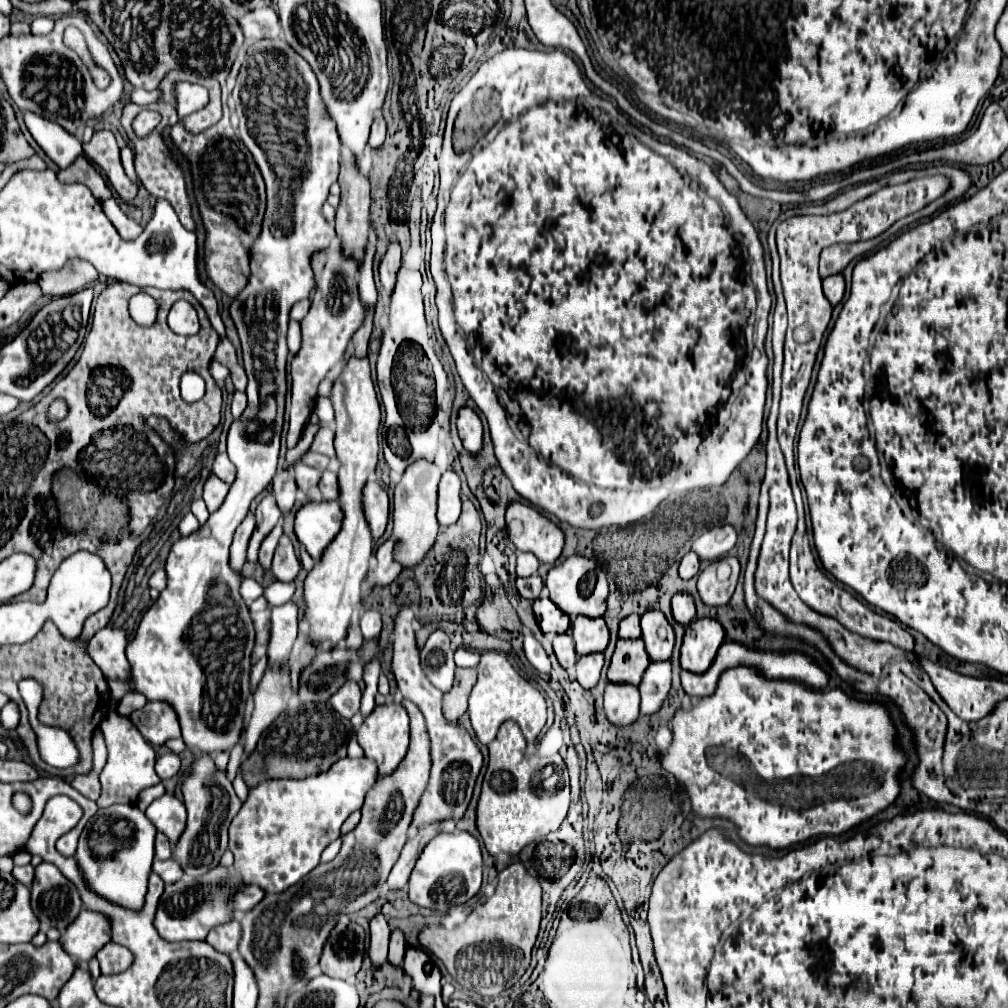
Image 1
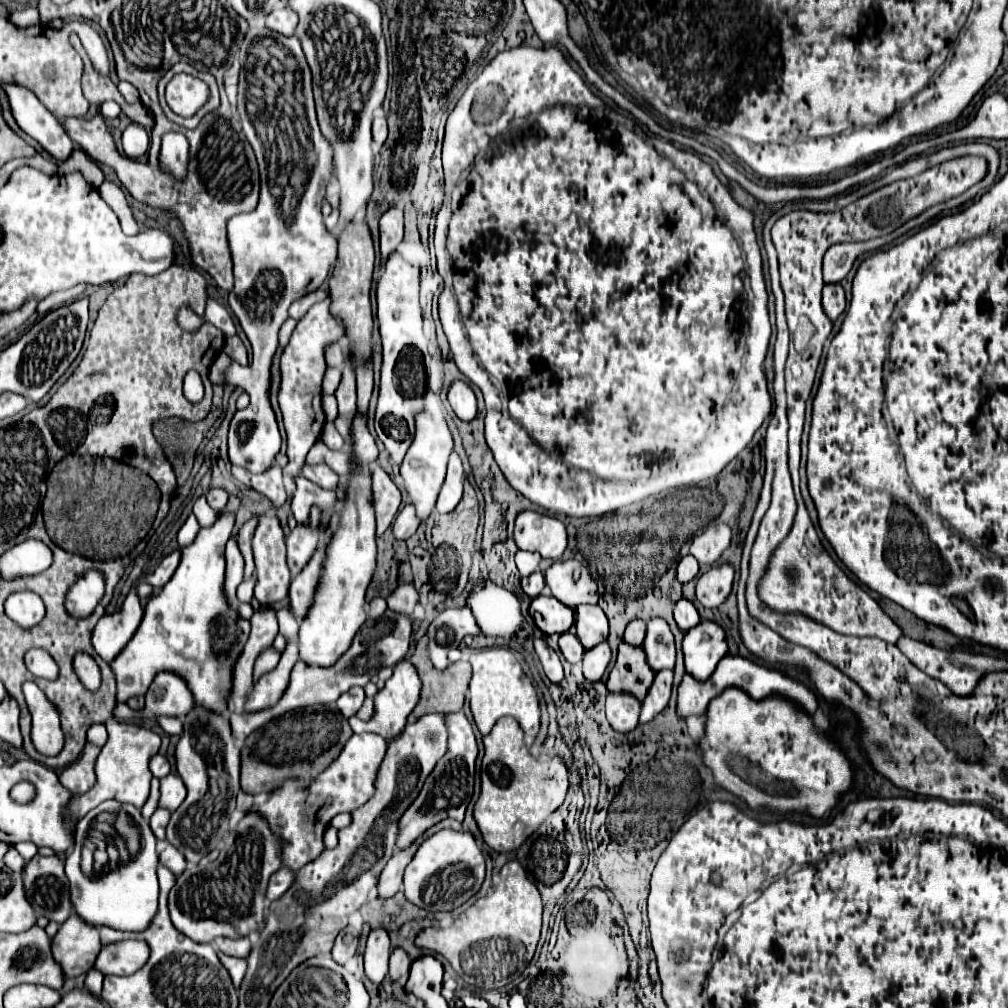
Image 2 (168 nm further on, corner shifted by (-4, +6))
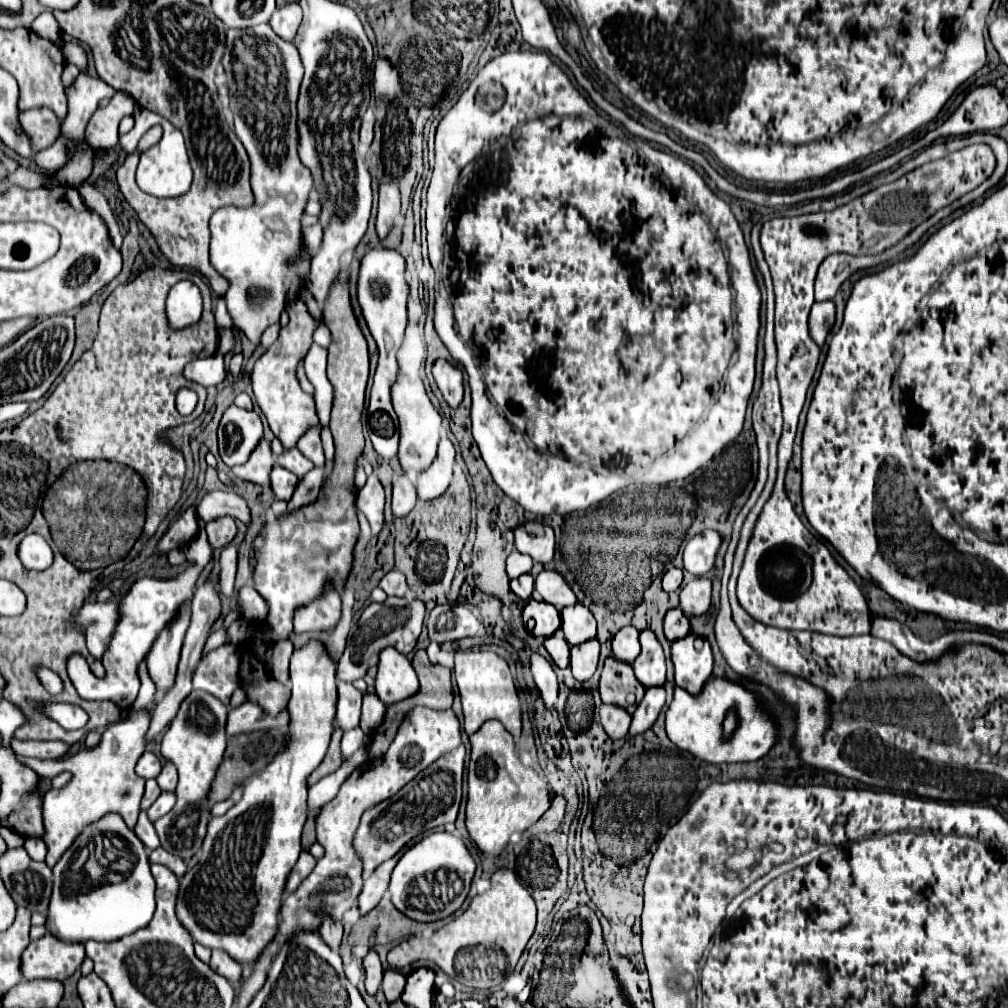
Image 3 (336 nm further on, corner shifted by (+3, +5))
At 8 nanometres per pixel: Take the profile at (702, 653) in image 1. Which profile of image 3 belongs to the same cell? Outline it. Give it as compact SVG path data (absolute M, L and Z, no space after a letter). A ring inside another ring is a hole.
M689 633L673 643L671 659L675 665L675 683L687 693L697 695L713 671L713 653L709 641Z

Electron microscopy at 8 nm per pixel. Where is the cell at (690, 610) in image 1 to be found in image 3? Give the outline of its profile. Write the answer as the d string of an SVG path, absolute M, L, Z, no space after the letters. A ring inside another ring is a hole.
M679 607L669 609L665 615L665 637L669 641L677 641L677 639L689 635L689 631L691 631L691 625L689 625L687 615Z

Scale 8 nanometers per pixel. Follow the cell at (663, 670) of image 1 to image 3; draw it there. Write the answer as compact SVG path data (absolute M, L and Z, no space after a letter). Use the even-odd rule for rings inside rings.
M649 687L645 691L643 701L639 703L639 707L633 713L633 721L631 721L629 733L631 735L645 733L655 723L655 719L659 717L663 705L665 705L665 689L663 687Z

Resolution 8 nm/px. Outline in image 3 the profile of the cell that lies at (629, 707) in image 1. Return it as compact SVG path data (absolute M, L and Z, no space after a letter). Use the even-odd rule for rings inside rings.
M601 705L599 707L599 717L601 717L601 725L607 731L607 735L611 739L623 739L629 731L629 723L631 723L631 715L623 709L623 707L613 707L613 705Z

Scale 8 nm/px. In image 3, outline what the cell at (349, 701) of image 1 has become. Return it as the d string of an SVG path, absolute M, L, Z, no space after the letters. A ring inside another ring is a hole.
M337 683L337 713L335 721L343 731L349 731L359 725L359 713L361 713L361 697L363 693L349 685L349 683Z

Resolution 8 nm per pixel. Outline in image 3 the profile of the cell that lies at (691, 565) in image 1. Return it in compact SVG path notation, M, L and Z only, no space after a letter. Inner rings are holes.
M673 567L673 569L669 569L663 575L663 589L665 591L675 591L675 589L679 589L681 581L683 581L683 571L677 569L677 567Z

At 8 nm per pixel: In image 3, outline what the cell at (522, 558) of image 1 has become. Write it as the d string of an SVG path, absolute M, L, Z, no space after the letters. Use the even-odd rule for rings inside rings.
M515 549L507 557L507 575L509 575L509 579L517 579L519 575L531 573L531 567L533 567L533 559L529 555L523 555L523 553L515 551Z

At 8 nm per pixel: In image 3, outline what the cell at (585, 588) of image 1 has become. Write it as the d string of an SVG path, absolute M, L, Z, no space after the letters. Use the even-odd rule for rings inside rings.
M553 569L541 571L541 573L535 577L535 593L537 593L543 601L547 601L547 603L551 603L553 607L557 607L559 611L561 611L563 607L569 607L569 605L575 605L575 603L577 603L577 597L575 597L573 589L569 587L567 579L565 579L561 573L553 571Z

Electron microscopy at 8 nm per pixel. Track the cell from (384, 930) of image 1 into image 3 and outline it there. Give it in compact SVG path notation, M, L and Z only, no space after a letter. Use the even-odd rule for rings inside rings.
M371 949L365 955L363 969L365 969L365 989L369 995L375 995L377 989L381 987L381 979L383 979L383 967L381 967L381 961L379 961L379 955L375 949Z

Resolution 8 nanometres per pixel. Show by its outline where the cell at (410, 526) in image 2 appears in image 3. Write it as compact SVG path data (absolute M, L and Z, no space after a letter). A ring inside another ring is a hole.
M397 475L393 479L393 517L405 517L409 515L409 511L413 511L417 503L417 489L413 485L413 481L409 481L405 475Z

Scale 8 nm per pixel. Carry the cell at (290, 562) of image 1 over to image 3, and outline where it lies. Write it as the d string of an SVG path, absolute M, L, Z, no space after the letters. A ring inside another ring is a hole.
M315 467L313 471L309 471L309 475L305 475L305 479L299 481L299 487L293 499L287 503L287 511L293 513L305 505L315 503L321 495L321 483L323 483L323 469Z

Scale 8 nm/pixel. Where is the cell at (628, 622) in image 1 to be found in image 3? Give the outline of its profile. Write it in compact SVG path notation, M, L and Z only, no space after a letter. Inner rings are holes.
M629 625L617 631L617 635L613 637L613 657L625 661L625 663L633 663L633 659L637 659L641 651L639 645L639 631Z

